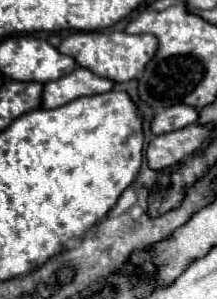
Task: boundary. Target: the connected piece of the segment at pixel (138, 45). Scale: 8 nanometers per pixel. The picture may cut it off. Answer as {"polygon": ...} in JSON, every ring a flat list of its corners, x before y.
{"polygon":[[76,32,66,36,60,46,60,54,66,54,76,60,78,66,94,72,100,78,108,78,112,82,128,82,144,70,152,54,156,52,156,38,152,34,124,34,124,32]]}

